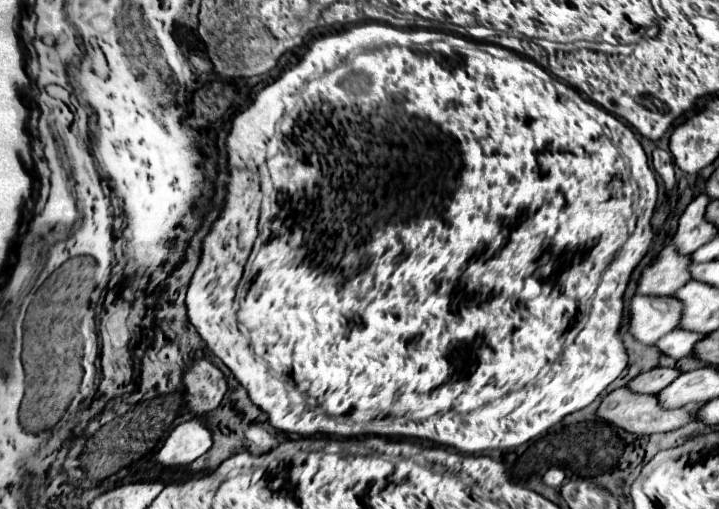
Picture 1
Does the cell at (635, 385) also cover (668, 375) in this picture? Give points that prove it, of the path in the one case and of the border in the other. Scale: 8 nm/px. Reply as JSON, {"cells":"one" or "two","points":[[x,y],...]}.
{"cells":"one","points":[[666,378]]}

